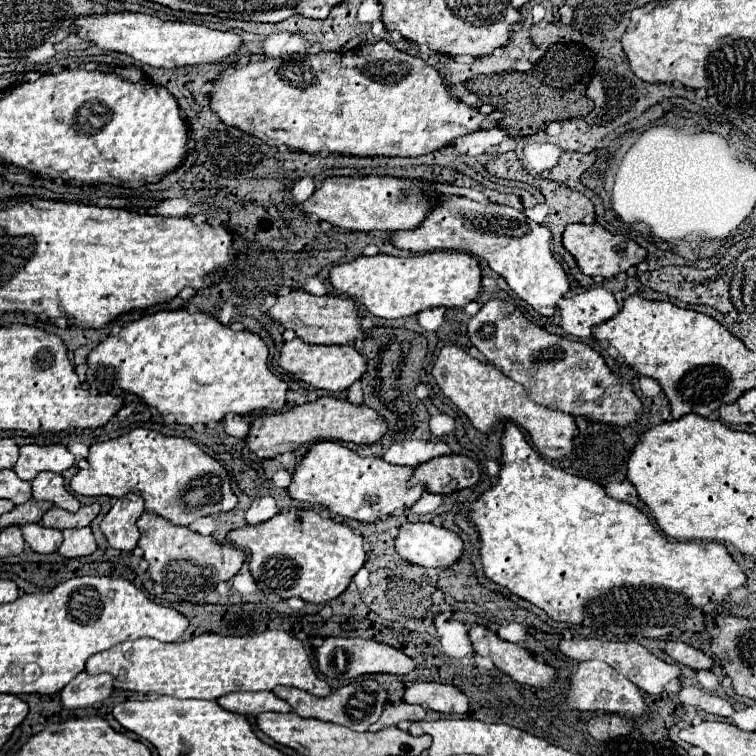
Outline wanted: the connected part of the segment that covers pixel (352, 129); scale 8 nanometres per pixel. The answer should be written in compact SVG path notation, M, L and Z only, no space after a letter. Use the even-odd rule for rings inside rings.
M379 40L375 44L363 44L353 48L351 52L321 52L315 56L289 56L285 60L277 60L277 58L259 58L257 62L249 62L249 64L237 64L233 74L221 74L211 90L211 110L229 126L237 126L253 136L257 136L259 140L265 140L265 144L271 146L289 146L291 150L303 150L307 154L319 154L319 152L337 152L337 154L351 154L351 156L421 156L421 154L429 154L435 150L441 150L445 146L455 144L457 138L473 134L477 130L483 128L483 116L479 112L479 108L471 108L465 102L453 98L449 94L449 90L443 86L439 74L435 68L431 68L429 64L425 64L421 58L411 56L407 52L397 50L391 42L387 40Z

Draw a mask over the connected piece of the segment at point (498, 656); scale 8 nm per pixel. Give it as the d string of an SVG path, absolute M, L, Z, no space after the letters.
M473 624L469 630L475 652L489 656L499 670L509 674L519 684L531 684L547 688L555 680L555 670L543 662L537 662L525 648L501 640L485 626Z

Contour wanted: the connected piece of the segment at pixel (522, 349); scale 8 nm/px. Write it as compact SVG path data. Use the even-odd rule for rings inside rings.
M489 300L469 320L469 340L505 376L523 384L533 402L571 416L625 428L643 416L643 404L631 384L613 374L589 344L549 334L503 300Z

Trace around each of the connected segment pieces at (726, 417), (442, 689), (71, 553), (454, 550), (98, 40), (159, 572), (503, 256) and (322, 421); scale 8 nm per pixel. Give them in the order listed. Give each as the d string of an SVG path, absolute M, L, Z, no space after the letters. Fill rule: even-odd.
M725 404L719 408L719 418L727 424L751 424L755 420L755 414L743 414L737 404Z
M413 682L407 688L403 700L445 714L465 714L469 706L467 696L457 686L439 682Z
M79 528L79 530L63 530L63 544L59 548L59 554L65 558L81 558L89 556L97 550L97 542L93 538L91 528Z
M403 524L395 538L395 550L411 564L429 568L447 568L463 554L459 534L433 524Z
M101 14L101 16L85 16L75 20L77 34L83 40L93 42L95 46L111 52L123 52L133 56L141 64L149 64L155 68L181 68L195 64L219 64L229 62L237 56L241 48L241 38L235 32L221 32L207 28L203 24L189 22L161 22L161 18L151 14Z
M143 512L137 520L137 528L141 532L139 546L143 548L143 558L149 564L151 578L177 596L193 596L201 590L213 590L219 582L233 578L245 560L243 550L229 544L219 544L215 538L201 536L185 526L169 524L169 520L159 514Z
M441 196L441 204L415 230L395 232L393 244L411 252L457 250L485 258L491 270L503 276L509 288L541 316L553 316L557 302L569 292L569 280L563 266L555 260L551 232L523 216L525 212L503 204L479 204L461 196Z
M321 396L315 402L293 406L287 412L265 414L253 420L251 432L247 436L247 446L261 458L275 458L283 452L297 450L299 446L309 446L321 440L353 442L353 444L375 444L387 432L387 422L369 406L355 406L347 400L335 396Z

